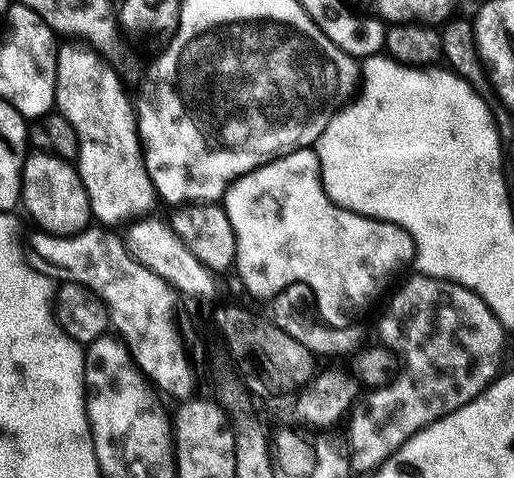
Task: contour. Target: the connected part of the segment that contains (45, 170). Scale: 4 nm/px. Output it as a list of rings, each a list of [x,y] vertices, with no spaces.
[[[38,150],[28,151],[26,160],[23,161],[23,194],[22,207],[27,207],[29,215],[35,219],[34,227],[44,232],[50,232],[53,236],[72,236],[75,232],[82,232],[92,223],[91,203],[89,194],[79,177],[78,167],[70,160],[63,160],[48,152]]]

